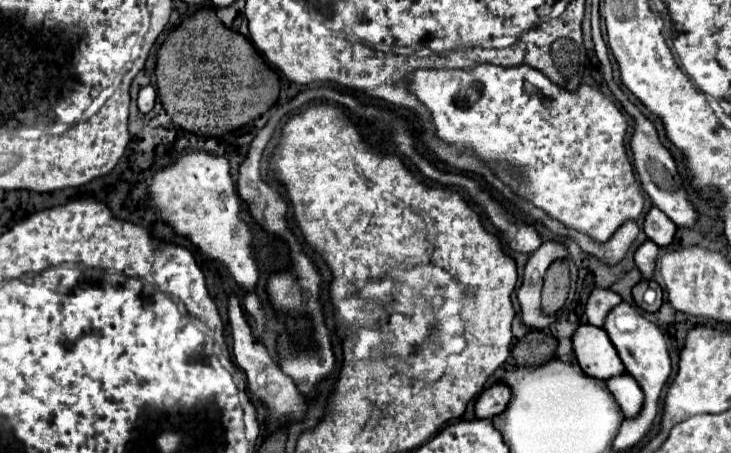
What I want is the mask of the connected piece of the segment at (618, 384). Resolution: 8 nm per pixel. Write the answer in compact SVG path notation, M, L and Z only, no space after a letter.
M620 375L620 377L608 379L606 383L608 383L608 389L612 391L612 395L616 397L624 417L626 419L636 417L644 405L644 393L642 393L640 385L636 383L636 379L630 375Z

